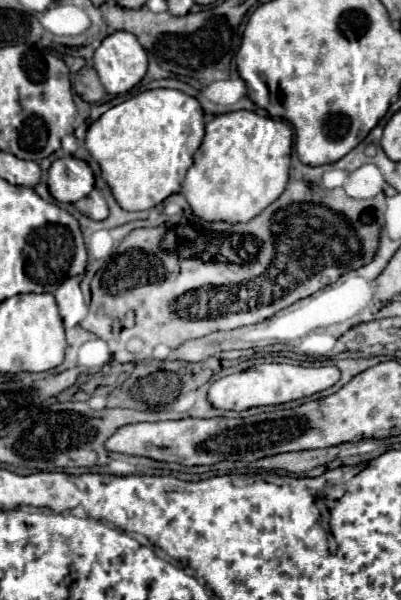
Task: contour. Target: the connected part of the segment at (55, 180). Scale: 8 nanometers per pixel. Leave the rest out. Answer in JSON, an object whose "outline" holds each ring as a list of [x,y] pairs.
{"outline":[[[58,158],[48,172],[48,188],[58,202],[78,202],[94,188],[94,174],[80,158]]]}

